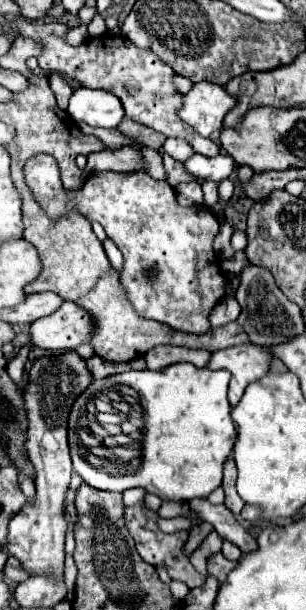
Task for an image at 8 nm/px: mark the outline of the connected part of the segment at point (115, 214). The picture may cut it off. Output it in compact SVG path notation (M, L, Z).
M37 154L37 156L29 158L23 168L23 174L25 174L25 182L27 182L29 190L33 192L39 206L47 212L47 216L53 222L59 220L59 214L63 214L65 206L67 206L67 210L77 210L87 220L95 220L105 228L107 236L123 252L125 266L119 272L121 284L123 284L129 300L133 302L135 310L143 318L151 318L151 320L163 322L171 328L177 328L183 332L193 332L193 334L205 334L211 330L207 316L209 316L211 308L225 296L227 278L223 276L223 272L197 272L199 254L211 252L211 242L219 230L217 216L207 206L189 206L189 208L181 206L177 202L175 190L165 180L151 178L145 170L137 170L137 172L105 170L99 174L91 174L85 180L85 184L75 192L67 192L61 186L57 164L55 164L53 156L49 156L49 154Z

